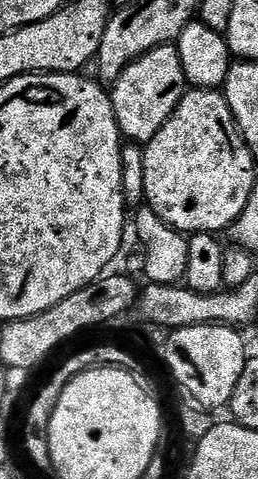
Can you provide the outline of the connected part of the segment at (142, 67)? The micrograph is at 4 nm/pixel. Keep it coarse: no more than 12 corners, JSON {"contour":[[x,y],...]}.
{"contour":[[175,44],[134,60],[110,89],[120,133],[148,144],[188,82]]}

